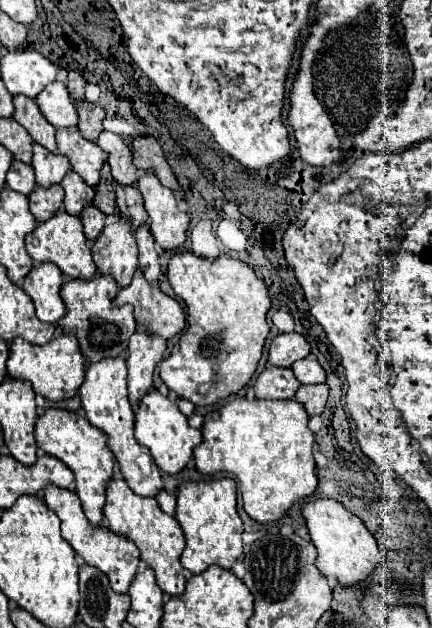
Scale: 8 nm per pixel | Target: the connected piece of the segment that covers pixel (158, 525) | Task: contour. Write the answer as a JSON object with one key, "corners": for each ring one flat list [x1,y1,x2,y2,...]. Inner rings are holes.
{"corners":[[112,479,106,491,106,507,104,507,106,525,112,533,128,537,140,549,140,559,154,571,158,587,168,595,182,595,186,585,186,571,180,565,180,553,184,551,184,535,178,527,178,521,166,515,156,499,142,499,134,495,126,481]]}

